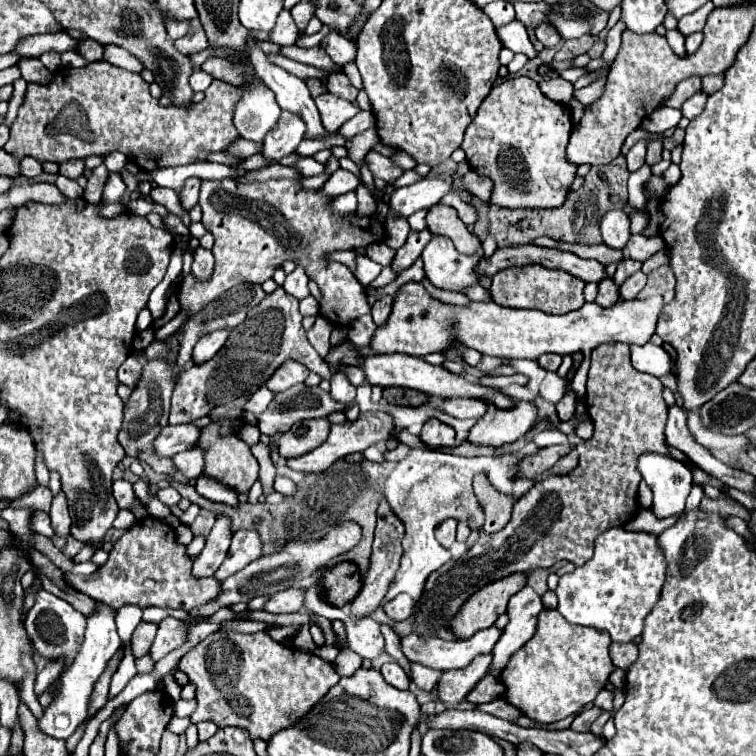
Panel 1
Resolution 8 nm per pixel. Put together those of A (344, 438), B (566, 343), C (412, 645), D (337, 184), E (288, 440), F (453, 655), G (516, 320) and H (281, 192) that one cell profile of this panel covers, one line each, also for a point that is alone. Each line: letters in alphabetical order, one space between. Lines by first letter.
A
B G
C F
D
E
H

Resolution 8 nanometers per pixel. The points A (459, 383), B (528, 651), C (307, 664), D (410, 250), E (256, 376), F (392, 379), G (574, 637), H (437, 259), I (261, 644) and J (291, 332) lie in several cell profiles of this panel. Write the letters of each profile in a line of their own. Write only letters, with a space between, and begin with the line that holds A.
A F
B G
C I
D
E J
H

